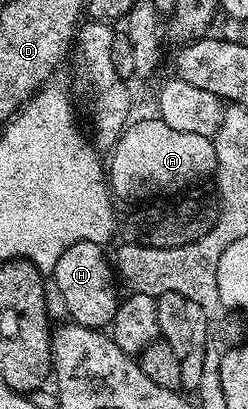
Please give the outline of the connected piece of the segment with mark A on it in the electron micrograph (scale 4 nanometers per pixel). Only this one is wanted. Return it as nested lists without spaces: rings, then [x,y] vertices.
[[[157,116],[131,121],[126,131],[120,136],[108,158],[108,185],[115,199],[123,198],[126,202],[154,200],[157,194],[174,196],[177,190],[190,186],[193,182],[202,182],[216,171],[216,148],[211,139],[195,136],[192,132],[176,132],[176,128],[168,128]]]

